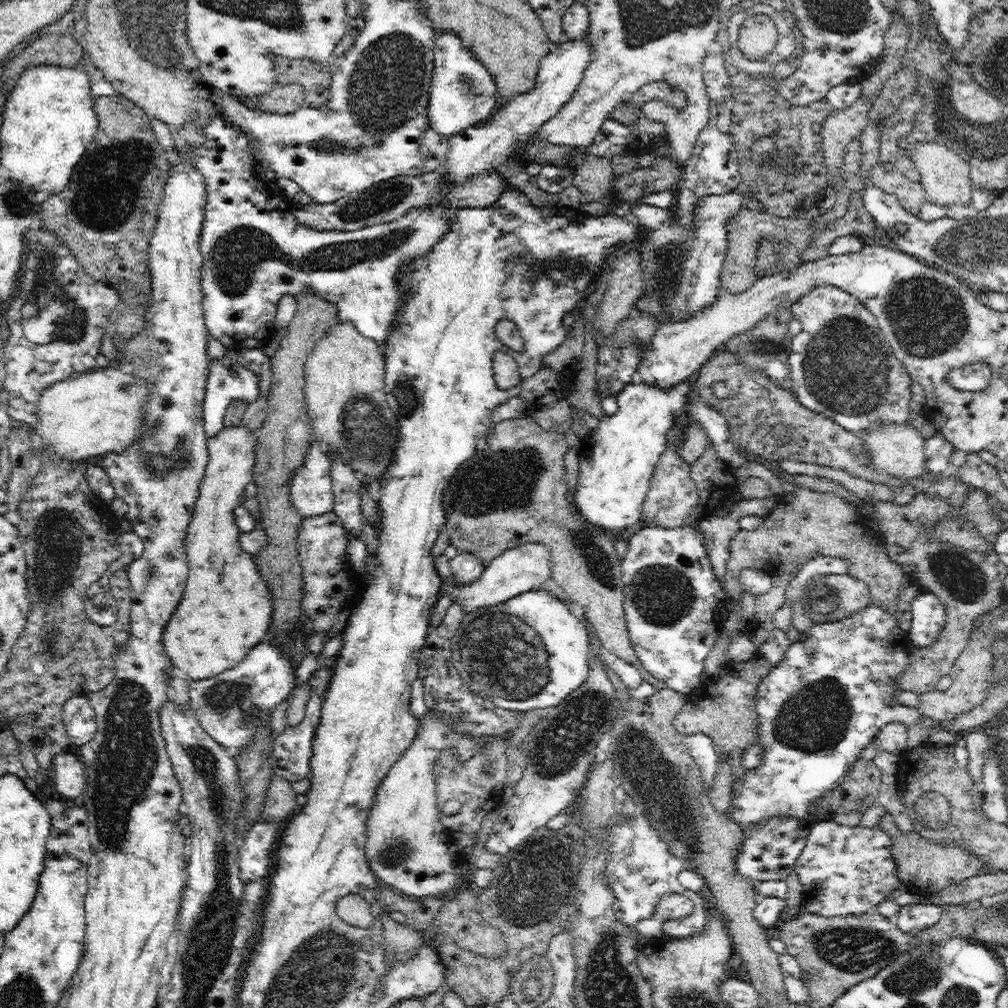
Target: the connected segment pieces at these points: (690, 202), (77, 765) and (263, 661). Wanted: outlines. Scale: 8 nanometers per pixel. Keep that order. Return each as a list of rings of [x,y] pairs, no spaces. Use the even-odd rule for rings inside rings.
[[[724,53],[705,56],[702,70],[706,93],[709,97],[709,120],[706,128],[697,136],[690,158],[681,168],[680,183],[675,190],[677,219],[684,228],[694,228],[694,208],[702,196],[728,194],[728,192],[735,191],[742,181],[738,171],[738,153],[730,132],[735,99],[731,92],[730,77],[724,64]]]
[[[55,751],[52,760],[54,783],[61,798],[80,801],[84,786],[87,786],[87,775],[79,756],[66,751]]]
[[[270,641],[262,642],[236,668],[204,680],[187,681],[189,707],[196,713],[198,722],[206,734],[226,748],[242,750],[250,746],[258,726],[266,720],[266,715],[254,717],[251,721],[244,720],[247,709],[255,706],[260,708],[261,712],[271,714],[272,710],[280,702],[284,702],[294,690],[296,670],[282,647]]]

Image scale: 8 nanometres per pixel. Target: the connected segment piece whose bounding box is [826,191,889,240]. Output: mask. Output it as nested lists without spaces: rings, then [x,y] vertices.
[[[858,191],[851,194],[846,214],[830,224],[826,232],[831,232],[836,237],[851,236],[854,232],[860,232],[874,240],[889,238],[885,230],[876,224],[871,211],[864,206],[863,197]]]

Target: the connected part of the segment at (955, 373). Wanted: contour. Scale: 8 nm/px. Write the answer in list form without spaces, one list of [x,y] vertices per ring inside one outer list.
[[[976,363],[953,369],[946,383],[963,392],[974,393],[989,388],[992,377],[992,369],[988,365]]]

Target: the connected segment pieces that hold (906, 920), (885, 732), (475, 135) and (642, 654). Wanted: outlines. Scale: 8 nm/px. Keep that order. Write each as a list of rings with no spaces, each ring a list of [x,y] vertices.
[[[920,902],[904,905],[895,919],[897,928],[905,933],[924,932],[924,928],[937,925],[945,909],[941,905],[922,904]]]
[[[890,722],[880,728],[875,739],[866,747],[858,758],[872,760],[878,750],[887,750],[899,756],[907,747],[908,732],[907,727],[900,722]]]
[[[587,34],[580,40],[569,40],[553,45],[550,52],[540,61],[535,87],[528,91],[528,94],[512,98],[483,124],[449,136],[445,180],[462,184],[472,176],[484,172],[497,172],[502,164],[508,162],[512,154],[518,153],[520,142],[526,142],[532,134],[536,134],[536,130],[570,101],[582,80],[590,55],[591,46],[587,42]]]
[[[685,524],[678,528],[662,528],[658,525],[642,527],[629,538],[621,568],[624,617],[636,657],[652,676],[665,682],[668,688],[686,695],[702,686],[708,678],[704,663],[721,634],[728,598],[723,583],[714,574],[701,529]]]

